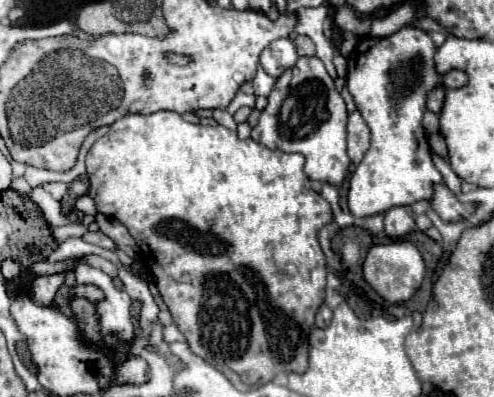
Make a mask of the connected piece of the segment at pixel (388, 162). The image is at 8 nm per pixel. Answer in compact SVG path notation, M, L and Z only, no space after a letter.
M402 27L384 39L362 39L348 57L348 89L372 131L372 143L364 159L350 177L348 207L356 217L386 213L398 205L412 205L432 197L432 185L442 183L442 175L432 163L428 137L422 129L426 95L438 85L456 89L466 85L462 71L440 77L434 69L436 47L418 27Z

